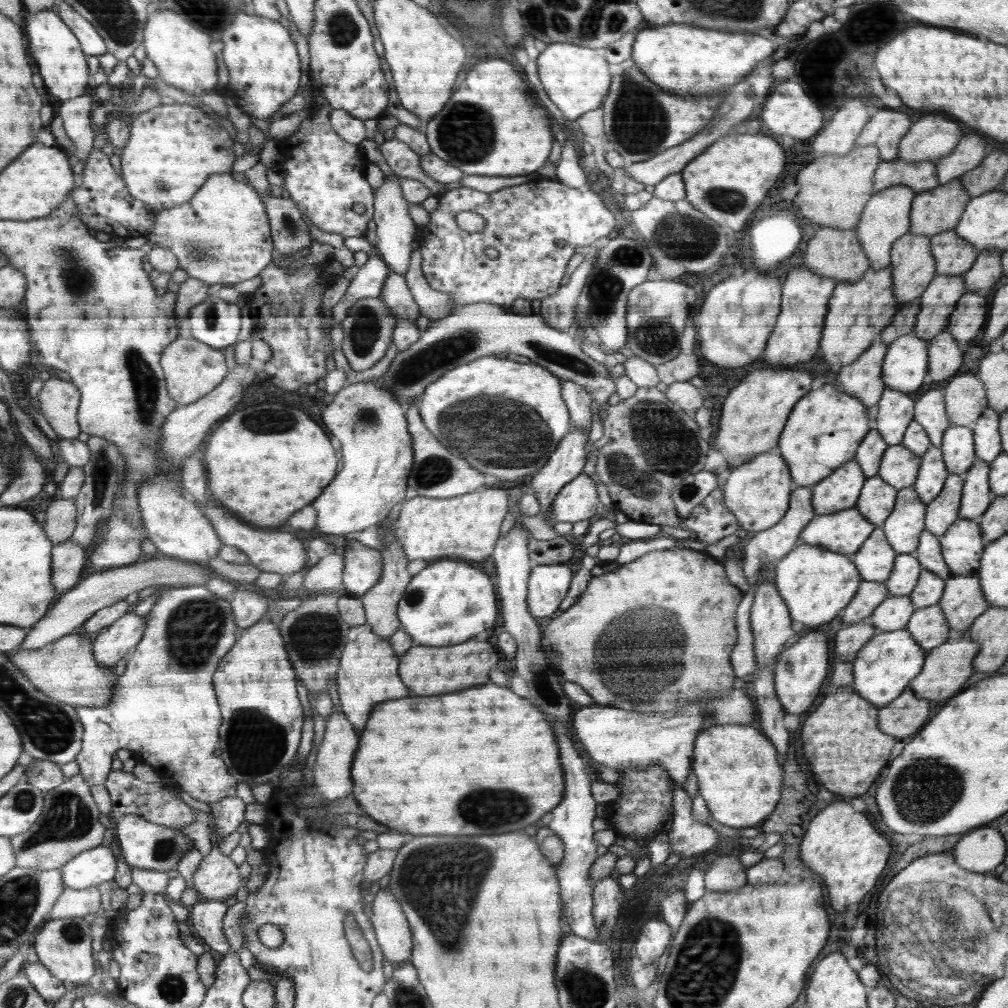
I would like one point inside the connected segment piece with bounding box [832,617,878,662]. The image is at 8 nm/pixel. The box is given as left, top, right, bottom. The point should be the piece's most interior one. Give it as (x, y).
(850, 639)

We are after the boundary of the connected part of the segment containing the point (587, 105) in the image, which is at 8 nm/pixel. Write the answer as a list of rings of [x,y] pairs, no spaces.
[[[552,44],[538,56],[536,64],[546,94],[570,120],[576,120],[585,112],[602,106],[612,86],[612,75],[608,71],[609,62],[601,55],[600,50],[574,44]]]

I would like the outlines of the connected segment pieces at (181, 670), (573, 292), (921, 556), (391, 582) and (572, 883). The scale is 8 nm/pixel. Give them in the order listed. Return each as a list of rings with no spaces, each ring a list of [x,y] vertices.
[[[206,584],[172,587],[160,594],[146,617],[148,626],[144,636],[127,661],[126,671],[116,681],[111,701],[103,707],[78,708],[85,726],[83,751],[77,758],[81,775],[85,776],[90,786],[104,784],[112,768],[112,756],[116,750],[126,748],[161,772],[162,778],[177,782],[196,800],[210,805],[227,796],[236,796],[237,779],[229,772],[228,766],[224,766],[220,755],[212,756],[222,722],[212,674],[241,632],[237,628],[233,608],[230,608],[230,599],[216,598]]]
[[[606,236],[588,245],[584,249],[585,259],[570,275],[570,281],[563,284],[553,295],[541,300],[540,316],[554,328],[571,331],[575,320],[575,308],[578,296],[584,288],[587,276],[592,270],[597,250],[600,250],[609,240]]]
[[[928,531],[922,532],[920,542],[918,543],[914,555],[923,570],[933,572],[936,576],[942,578],[942,580],[948,580],[952,574],[943,559],[939,538],[940,536]]]
[[[386,536],[385,544],[388,546],[381,550],[384,559],[384,572],[380,582],[360,597],[367,620],[365,623],[369,624],[378,636],[389,638],[402,628],[401,621],[398,620],[397,610],[413,576],[406,569],[410,560],[406,556],[405,549],[402,548],[400,541],[394,536]]]
[[[554,724],[558,728],[558,740],[562,740],[562,756],[566,758],[566,788],[561,804],[552,811],[552,821],[547,826],[553,830],[564,843],[564,858],[556,865],[557,878],[561,884],[562,922],[570,923],[572,932],[576,936],[597,941],[601,938],[596,921],[594,921],[595,902],[593,900],[593,887],[590,878],[590,868],[597,858],[598,848],[592,836],[595,833],[592,821],[600,814],[596,808],[596,800],[590,794],[590,777],[585,771],[585,761],[580,752],[576,752],[570,737],[562,724]]]

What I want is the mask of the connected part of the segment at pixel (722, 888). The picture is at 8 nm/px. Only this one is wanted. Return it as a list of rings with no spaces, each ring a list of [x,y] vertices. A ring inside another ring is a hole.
[[[719,856],[713,862],[705,872],[706,891],[734,892],[748,884],[746,868],[738,856]]]

